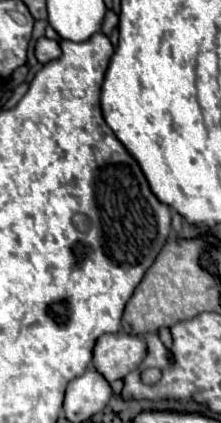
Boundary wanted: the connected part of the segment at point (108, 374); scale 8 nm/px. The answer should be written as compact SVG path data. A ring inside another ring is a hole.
M103 334L93 350L95 368L109 380L125 378L133 372L147 356L147 346L143 336L133 334Z

